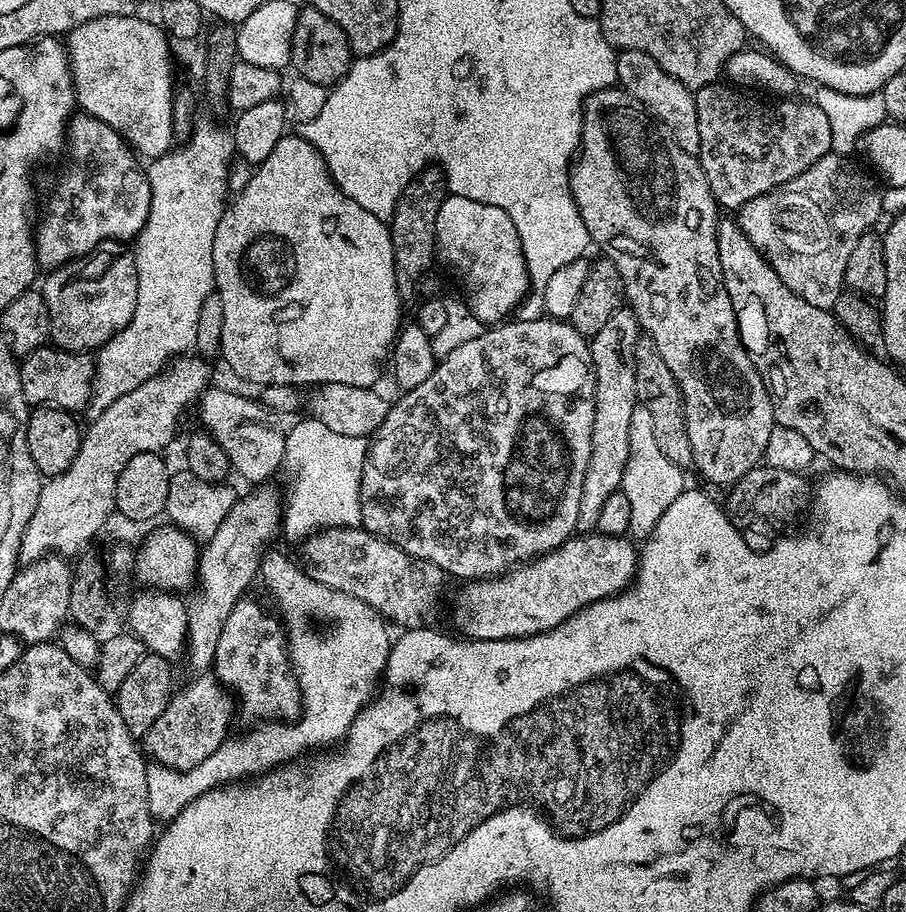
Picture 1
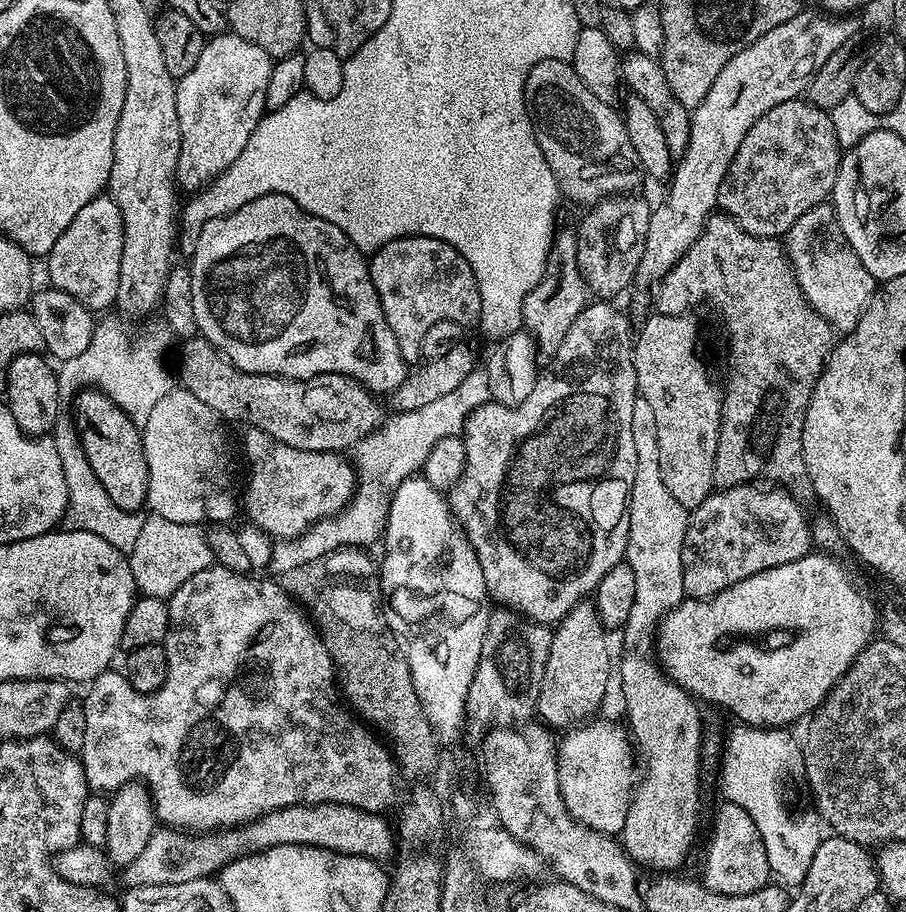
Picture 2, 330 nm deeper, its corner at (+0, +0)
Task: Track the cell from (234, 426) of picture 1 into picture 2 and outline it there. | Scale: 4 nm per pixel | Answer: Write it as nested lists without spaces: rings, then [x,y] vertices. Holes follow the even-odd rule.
[[[173,386],[158,398],[154,410],[150,410],[150,418],[146,418],[142,426],[148,467],[147,507],[151,514],[160,515],[169,522],[199,526],[231,521],[231,516],[238,512],[238,492],[232,489],[232,456],[228,453],[228,436],[224,427],[226,424],[222,417],[210,410],[206,402],[194,398],[190,390]]]

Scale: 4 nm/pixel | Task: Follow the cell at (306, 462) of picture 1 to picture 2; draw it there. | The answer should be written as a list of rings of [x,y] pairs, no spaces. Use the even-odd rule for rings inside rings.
[[[478,366],[470,374],[466,374],[466,378],[462,378],[462,384],[450,390],[450,394],[445,394],[426,406],[418,406],[418,410],[389,415],[379,428],[356,443],[356,490],[351,500],[335,516],[319,520],[295,540],[273,543],[273,573],[294,570],[294,566],[302,566],[302,562],[310,562],[335,548],[359,548],[369,546],[375,540],[377,543],[383,537],[390,502],[401,482],[423,469],[430,450],[434,450],[434,446],[442,438],[460,436],[469,414],[487,403],[489,398],[488,376],[483,367]]]

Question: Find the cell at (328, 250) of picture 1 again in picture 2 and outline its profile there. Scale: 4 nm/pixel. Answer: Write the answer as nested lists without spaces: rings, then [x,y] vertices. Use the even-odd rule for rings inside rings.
[[[271,192],[246,202],[246,206],[242,206],[230,214],[206,222],[202,226],[202,234],[198,238],[198,246],[194,246],[194,254],[190,258],[190,271],[197,333],[205,340],[209,340],[231,364],[242,369],[243,372],[253,372],[259,376],[284,376],[287,380],[306,381],[322,377],[327,372],[333,372],[349,376],[351,380],[363,384],[373,394],[381,394],[380,392],[390,394],[404,381],[406,365],[398,350],[398,342],[394,342],[394,334],[390,334],[386,314],[382,314],[380,296],[374,290],[374,282],[368,273],[368,260],[365,253],[356,249],[350,242],[350,238],[346,238],[346,234],[342,234],[342,230],[338,230],[338,226],[334,226],[314,214],[304,212],[302,206],[298,206],[298,202],[277,192]]]

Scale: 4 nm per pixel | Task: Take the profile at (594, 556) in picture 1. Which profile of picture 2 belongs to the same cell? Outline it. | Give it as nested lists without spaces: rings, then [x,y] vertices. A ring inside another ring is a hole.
[[[813,550],[808,553],[807,556],[803,556],[802,558],[798,558],[794,562],[786,562],[782,566],[774,566],[770,570],[762,570],[762,574],[754,574],[750,578],[746,578],[742,582],[738,582],[734,586],[730,586],[726,590],[722,590],[718,593],[717,596],[709,596],[707,600],[693,600],[691,598],[685,598],[680,601],[680,603],[673,606],[668,613],[664,615],[663,620],[660,621],[659,628],[656,629],[656,634],[654,637],[654,652],[655,655],[658,657],[658,663],[661,668],[663,668],[665,674],[673,680],[678,686],[682,686],[688,693],[694,697],[697,701],[705,702],[706,700],[708,705],[715,706],[717,709],[725,708],[726,711],[729,712],[732,716],[737,716],[739,723],[741,725],[747,725],[750,728],[760,728],[760,729],[783,729],[785,726],[792,726],[795,720],[803,721],[805,717],[809,714],[816,711],[819,708],[820,704],[826,697],[830,694],[830,690],[838,681],[841,680],[842,677],[846,674],[846,670],[850,670],[850,666],[854,661],[858,658],[858,654],[867,644],[872,643],[874,637],[877,635],[878,632],[878,610],[876,612],[876,604],[874,601],[871,600],[870,597],[867,596],[864,592],[859,592],[856,589],[856,584],[852,581],[852,576],[850,573],[847,572],[846,569],[843,568],[842,565],[839,564],[838,561],[835,560],[837,558],[835,555],[832,554],[825,554],[823,551]]]

